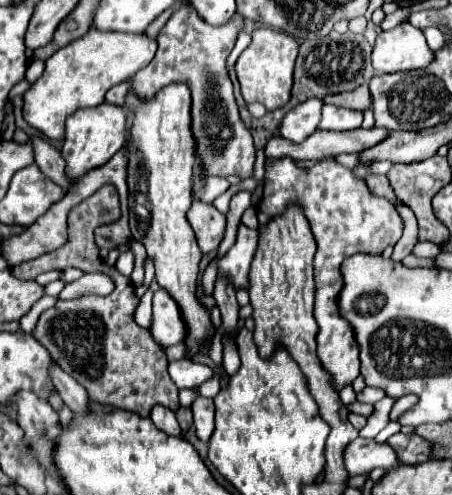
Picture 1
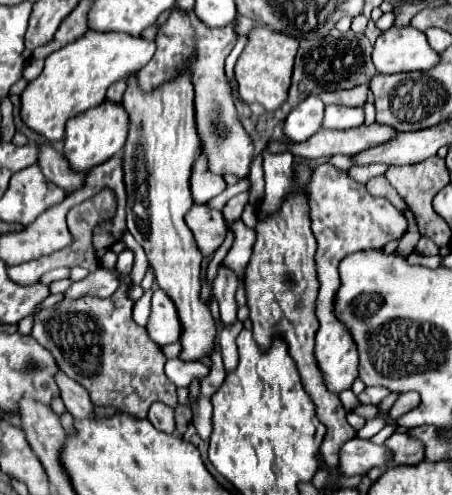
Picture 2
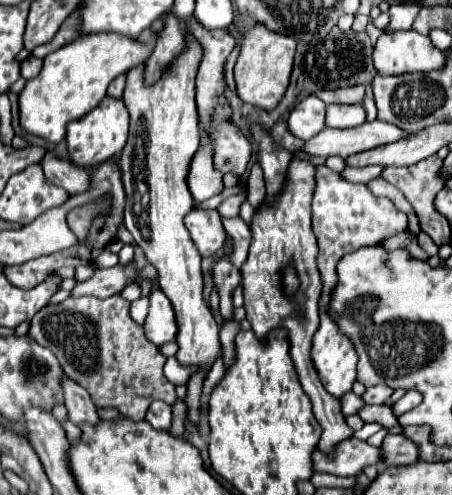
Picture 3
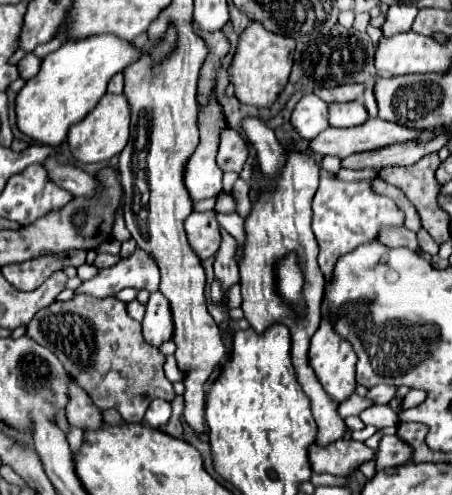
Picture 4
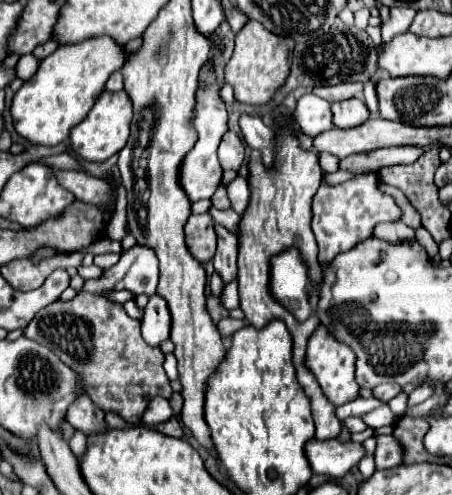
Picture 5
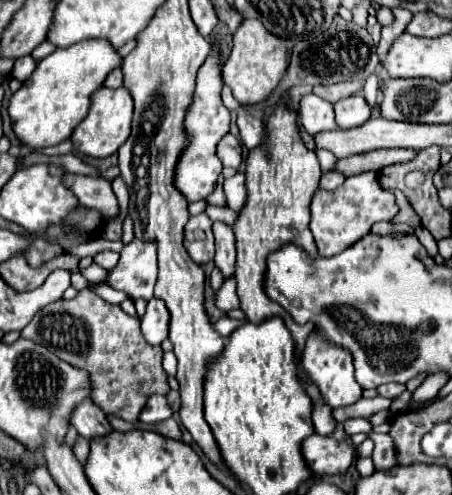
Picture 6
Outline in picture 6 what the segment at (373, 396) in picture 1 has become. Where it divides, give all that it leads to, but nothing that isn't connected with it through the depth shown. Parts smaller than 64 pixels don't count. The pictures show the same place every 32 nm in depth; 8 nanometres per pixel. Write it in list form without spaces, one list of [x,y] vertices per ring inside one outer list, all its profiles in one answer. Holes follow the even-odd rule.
[[[390,382],[390,384],[382,384],[378,386],[378,394],[384,398],[394,398],[400,396],[406,390],[406,384],[398,384],[398,382]]]

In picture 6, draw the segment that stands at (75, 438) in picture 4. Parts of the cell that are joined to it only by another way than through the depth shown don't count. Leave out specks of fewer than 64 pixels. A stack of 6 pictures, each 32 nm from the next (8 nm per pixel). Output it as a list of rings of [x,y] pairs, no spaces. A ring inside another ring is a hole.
[[[78,435],[76,443],[73,447],[73,452],[76,458],[79,460],[79,462],[82,464],[82,466],[84,466],[86,463],[89,451],[90,451],[89,441],[86,440],[85,438],[82,438],[82,436]]]

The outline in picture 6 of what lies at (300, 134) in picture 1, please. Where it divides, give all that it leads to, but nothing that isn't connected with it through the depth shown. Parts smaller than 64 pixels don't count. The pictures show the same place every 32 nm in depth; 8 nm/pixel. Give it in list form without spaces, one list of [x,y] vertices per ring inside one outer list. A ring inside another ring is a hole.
[[[308,94],[300,100],[298,108],[300,124],[308,134],[318,134],[324,130],[336,130],[336,118],[334,118],[334,106],[328,100],[322,100],[314,94]]]

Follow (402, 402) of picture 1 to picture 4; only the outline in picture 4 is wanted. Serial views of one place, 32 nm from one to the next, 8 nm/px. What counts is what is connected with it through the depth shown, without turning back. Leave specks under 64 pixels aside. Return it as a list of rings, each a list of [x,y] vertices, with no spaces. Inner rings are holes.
[[[410,390],[404,398],[404,408],[412,408],[412,406],[418,406],[426,400],[426,390]]]

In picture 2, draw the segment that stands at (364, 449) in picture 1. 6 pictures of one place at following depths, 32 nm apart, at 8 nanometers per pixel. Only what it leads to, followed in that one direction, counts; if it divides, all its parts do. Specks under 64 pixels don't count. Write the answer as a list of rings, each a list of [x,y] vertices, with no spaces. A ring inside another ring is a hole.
[[[352,438],[340,448],[336,466],[336,472],[340,476],[366,474],[374,466],[392,466],[392,462],[388,460],[388,450],[384,446],[376,446],[370,440]]]

